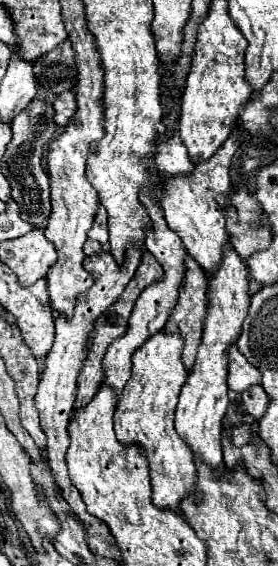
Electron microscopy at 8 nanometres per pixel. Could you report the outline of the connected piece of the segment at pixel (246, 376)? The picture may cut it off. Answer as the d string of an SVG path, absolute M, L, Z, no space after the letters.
M235 345L229 347L229 379L227 385L231 391L245 391L251 385L259 385L261 383L261 373L249 365L245 361L245 357L239 353L239 349Z

